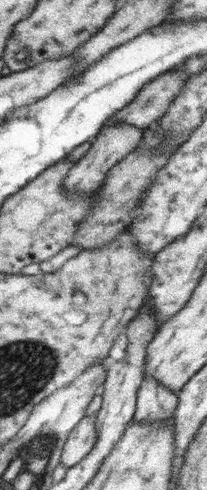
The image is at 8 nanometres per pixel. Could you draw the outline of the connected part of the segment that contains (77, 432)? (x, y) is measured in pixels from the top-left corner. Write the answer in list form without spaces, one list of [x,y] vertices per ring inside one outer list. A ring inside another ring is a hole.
[[[83,416],[69,432],[59,463],[67,468],[79,463],[92,449],[96,442],[96,417]]]

